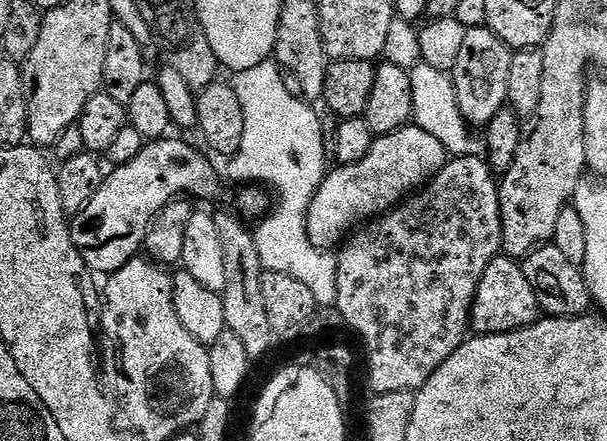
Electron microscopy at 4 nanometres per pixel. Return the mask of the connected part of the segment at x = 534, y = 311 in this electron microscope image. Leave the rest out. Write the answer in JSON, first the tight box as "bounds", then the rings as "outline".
{"bounds":[471,253,541,335],"outline":[[[501,253],[490,265],[486,265],[486,273],[482,273],[482,281],[478,281],[478,289],[472,302],[471,330],[476,335],[505,335],[511,331],[521,331],[541,318],[538,297],[534,297],[534,289],[530,281],[526,281],[523,266],[517,260]]]}

